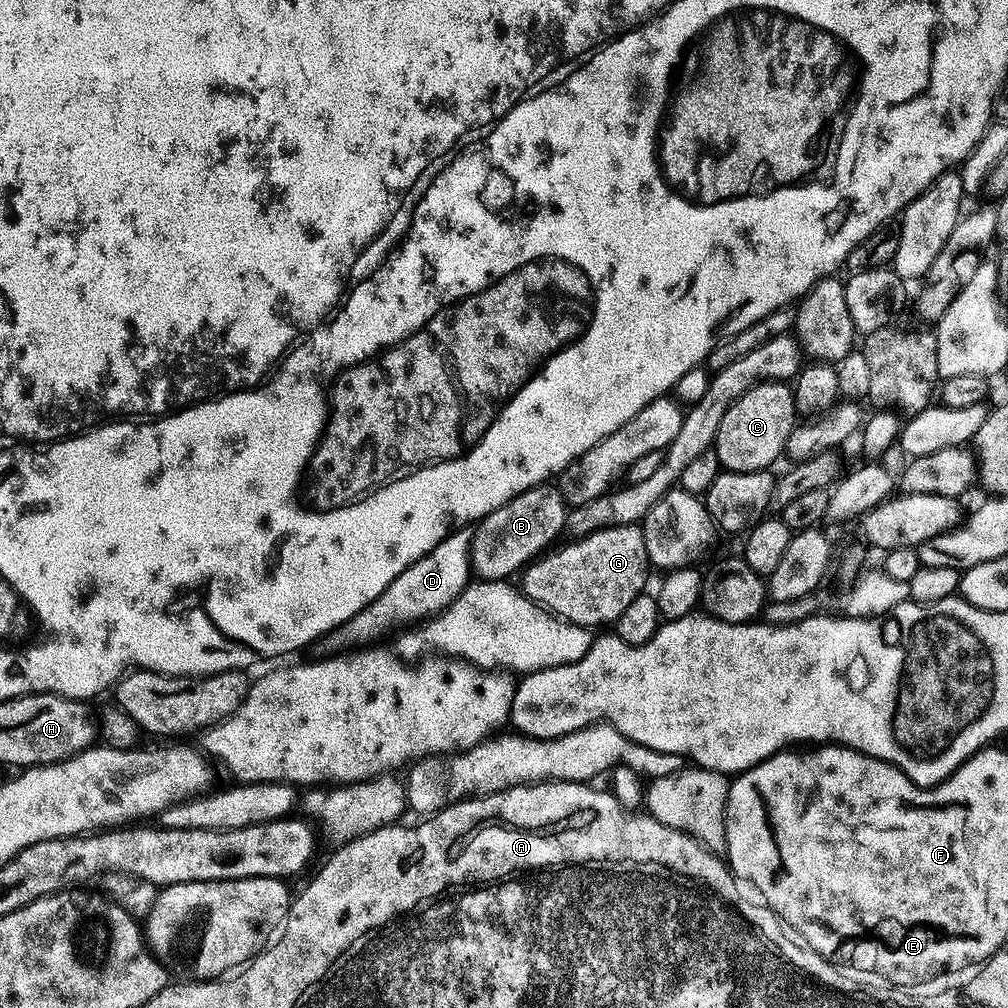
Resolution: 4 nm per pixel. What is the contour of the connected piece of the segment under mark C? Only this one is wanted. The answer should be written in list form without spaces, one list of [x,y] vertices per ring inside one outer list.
[[[761,382],[742,394],[718,426],[715,450],[721,469],[730,472],[754,472],[771,469],[779,456],[785,455],[784,447],[793,428],[798,423],[798,411],[793,389],[784,382]]]

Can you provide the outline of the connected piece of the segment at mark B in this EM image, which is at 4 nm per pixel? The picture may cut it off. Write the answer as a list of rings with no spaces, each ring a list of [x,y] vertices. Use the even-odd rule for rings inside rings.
[[[545,482],[537,488],[526,490],[479,521],[474,547],[470,552],[470,568],[479,579],[508,580],[511,572],[519,573],[549,547],[547,544],[560,531],[565,531],[570,508],[563,491],[559,487],[551,488],[552,486]]]

